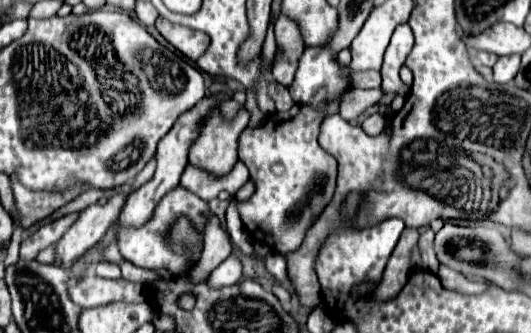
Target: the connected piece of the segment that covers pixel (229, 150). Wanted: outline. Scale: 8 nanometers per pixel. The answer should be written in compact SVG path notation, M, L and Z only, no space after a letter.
M220 108L208 116L208 124L204 124L204 132L196 136L196 144L190 148L188 160L194 166L200 166L212 174L226 174L238 160L238 136L248 126L250 112L244 108L236 120L220 120Z

